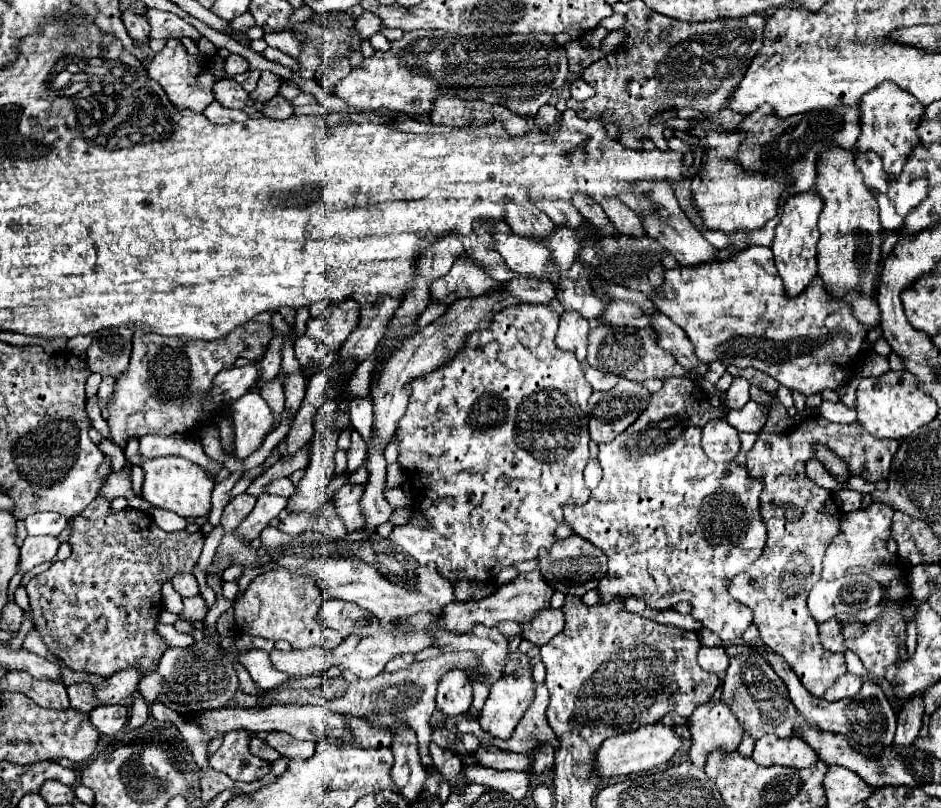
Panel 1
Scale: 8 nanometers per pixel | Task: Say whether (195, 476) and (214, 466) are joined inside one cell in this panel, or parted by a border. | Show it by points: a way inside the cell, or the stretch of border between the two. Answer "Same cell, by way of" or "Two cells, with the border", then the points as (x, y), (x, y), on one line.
Two cells, with the border (140, 439), (140, 451), (144, 459), (168, 455), (182, 456), (198, 464), (214, 477)

